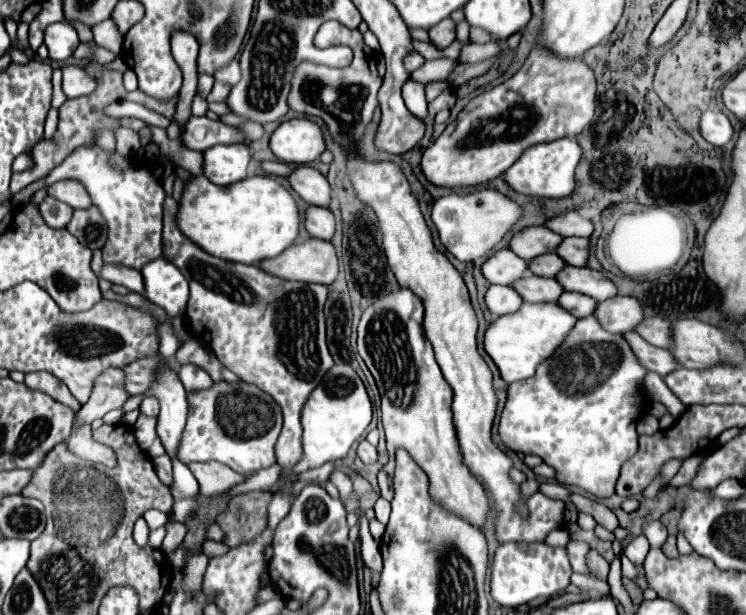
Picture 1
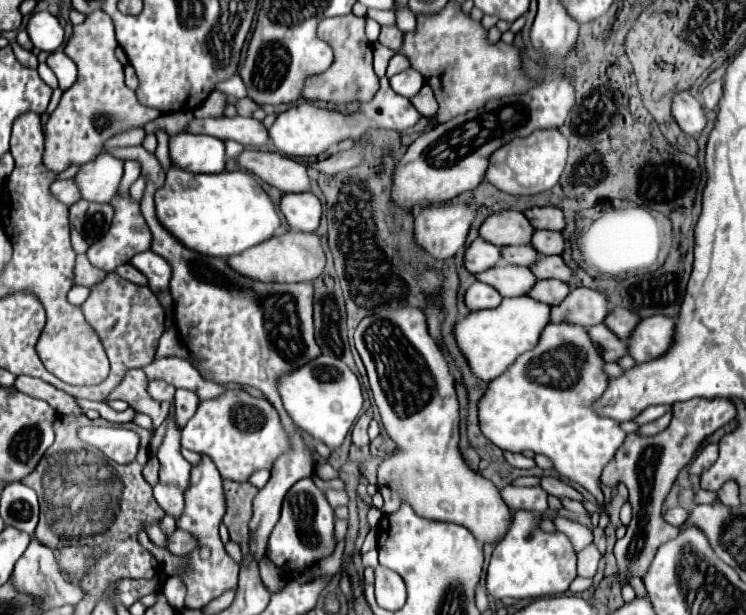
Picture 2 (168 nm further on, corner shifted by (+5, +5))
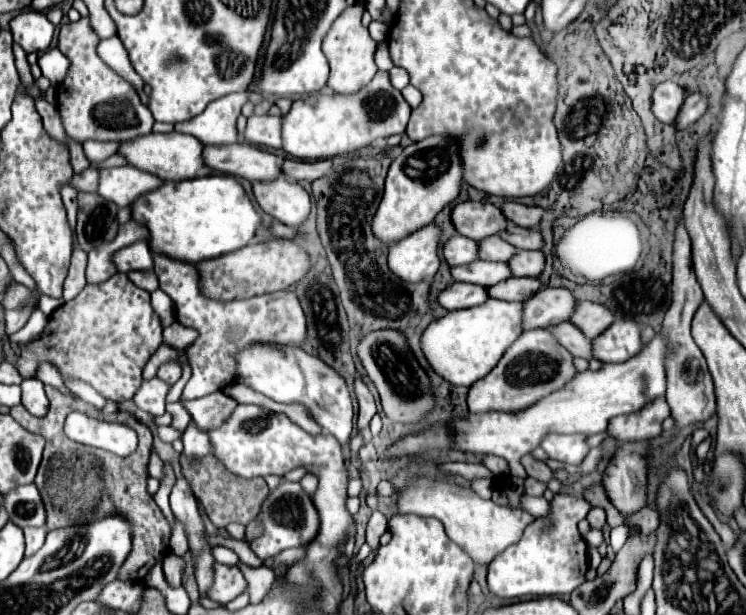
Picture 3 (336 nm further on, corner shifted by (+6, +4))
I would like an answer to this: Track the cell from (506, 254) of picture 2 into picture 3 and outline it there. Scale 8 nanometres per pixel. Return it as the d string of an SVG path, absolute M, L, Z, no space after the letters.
M490 236L490 240L480 240L480 258L494 262L510 262L510 258L518 250L498 236Z

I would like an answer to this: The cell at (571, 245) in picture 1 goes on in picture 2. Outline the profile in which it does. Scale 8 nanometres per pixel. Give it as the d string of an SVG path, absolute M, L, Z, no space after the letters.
M535 231L535 235L531 235L531 245L541 255L561 255L563 237L559 231Z

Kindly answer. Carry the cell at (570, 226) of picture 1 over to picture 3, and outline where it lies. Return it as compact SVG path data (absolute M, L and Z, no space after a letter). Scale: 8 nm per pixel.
M506 202L502 208L504 216L522 228L538 228L544 210L538 206L524 206L518 202Z

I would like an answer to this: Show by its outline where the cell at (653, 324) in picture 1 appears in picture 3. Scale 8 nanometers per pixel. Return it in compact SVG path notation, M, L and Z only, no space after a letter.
M582 302L582 308L578 308L578 316L574 316L572 322L576 322L582 332L586 332L586 336L590 336L592 340L598 338L612 322L616 320L614 312L608 310L602 304L594 304L594 302Z

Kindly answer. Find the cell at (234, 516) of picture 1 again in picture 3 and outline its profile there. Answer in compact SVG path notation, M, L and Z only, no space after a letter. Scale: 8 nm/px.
M206 456L206 460L180 460L182 464L182 474L190 480L192 492L196 500L202 504L204 512L212 520L214 526L226 528L232 522L238 524L248 524L262 508L262 502L268 498L270 490L264 482L264 478L240 478L230 472L226 472L214 456Z

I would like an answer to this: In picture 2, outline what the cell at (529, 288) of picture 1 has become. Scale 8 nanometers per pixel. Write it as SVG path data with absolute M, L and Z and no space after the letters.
M495 265L489 271L483 271L475 277L477 281L495 287L503 297L525 295L537 281L527 267L511 267L511 265Z

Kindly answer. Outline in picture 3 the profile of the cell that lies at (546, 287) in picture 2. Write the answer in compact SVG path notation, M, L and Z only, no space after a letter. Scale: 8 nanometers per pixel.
M512 278L512 280L504 280L504 284L496 284L496 288L490 288L490 298L498 298L498 300L518 300L518 302L526 302L530 300L538 290L542 290L542 282L538 278Z

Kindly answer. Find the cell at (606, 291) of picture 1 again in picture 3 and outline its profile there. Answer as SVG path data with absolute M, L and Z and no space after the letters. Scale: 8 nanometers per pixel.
M520 250L518 256L514 256L514 260L510 260L508 266L514 272L514 276L532 276L532 278L538 278L544 272L546 260L544 260L542 252Z

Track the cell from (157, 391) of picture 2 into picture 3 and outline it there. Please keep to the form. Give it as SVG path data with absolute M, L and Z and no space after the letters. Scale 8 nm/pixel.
M176 362L162 364L160 370L158 370L158 378L160 378L162 382L166 382L168 386L176 384L178 378L180 378L180 374L182 374L182 368L180 368L180 364L176 364Z

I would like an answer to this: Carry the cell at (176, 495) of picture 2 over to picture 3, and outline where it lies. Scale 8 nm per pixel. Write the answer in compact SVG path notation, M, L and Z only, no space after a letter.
M174 518L174 526L172 526L172 538L170 538L170 552L176 556L182 556L182 552L188 550L188 538L186 538L186 528L180 520Z

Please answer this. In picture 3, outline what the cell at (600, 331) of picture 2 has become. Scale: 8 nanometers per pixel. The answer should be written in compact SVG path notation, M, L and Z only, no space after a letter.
M560 324L558 328L552 328L554 334L558 334L558 342L562 346L566 346L566 350L570 350L574 356L592 358L592 340L576 326L576 324Z

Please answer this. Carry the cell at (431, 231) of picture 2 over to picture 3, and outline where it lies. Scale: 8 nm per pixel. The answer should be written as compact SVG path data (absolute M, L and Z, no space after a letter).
M432 222L394 242L388 252L388 266L406 282L430 280L440 266L440 236L442 228Z

